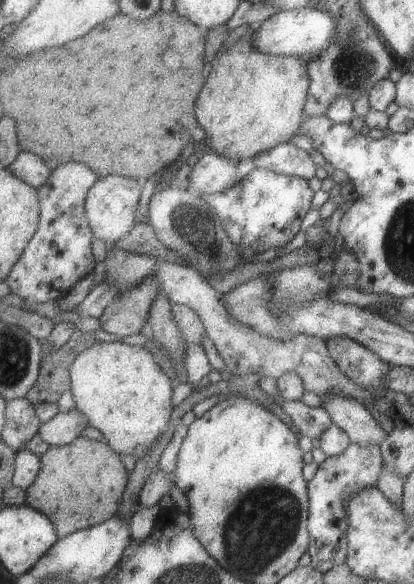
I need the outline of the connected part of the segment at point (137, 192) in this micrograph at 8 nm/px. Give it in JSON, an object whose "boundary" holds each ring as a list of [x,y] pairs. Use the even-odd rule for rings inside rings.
{"boundary":[[[121,175],[102,177],[92,188],[87,199],[87,216],[91,220],[96,237],[108,245],[124,238],[139,223],[139,207],[143,200],[143,188],[140,181]]]}

